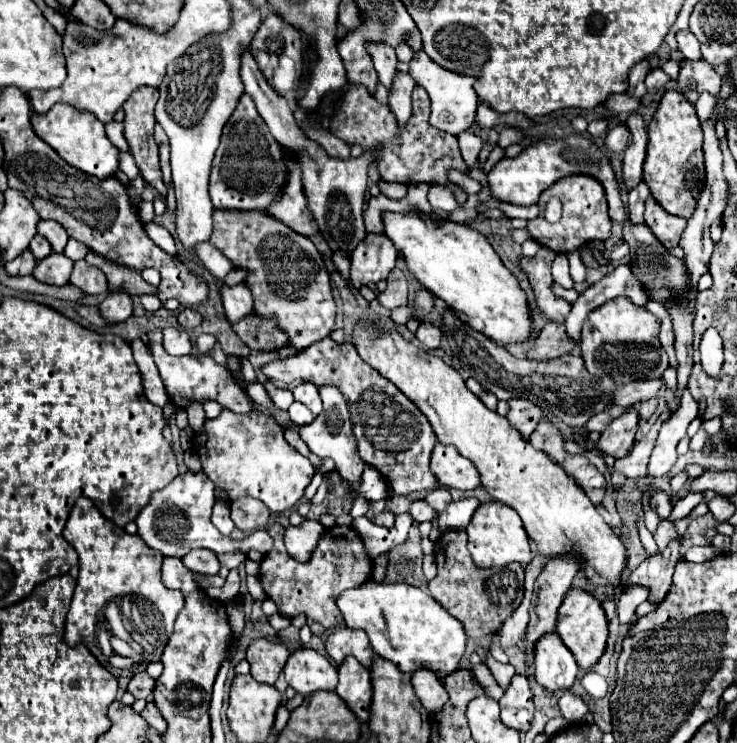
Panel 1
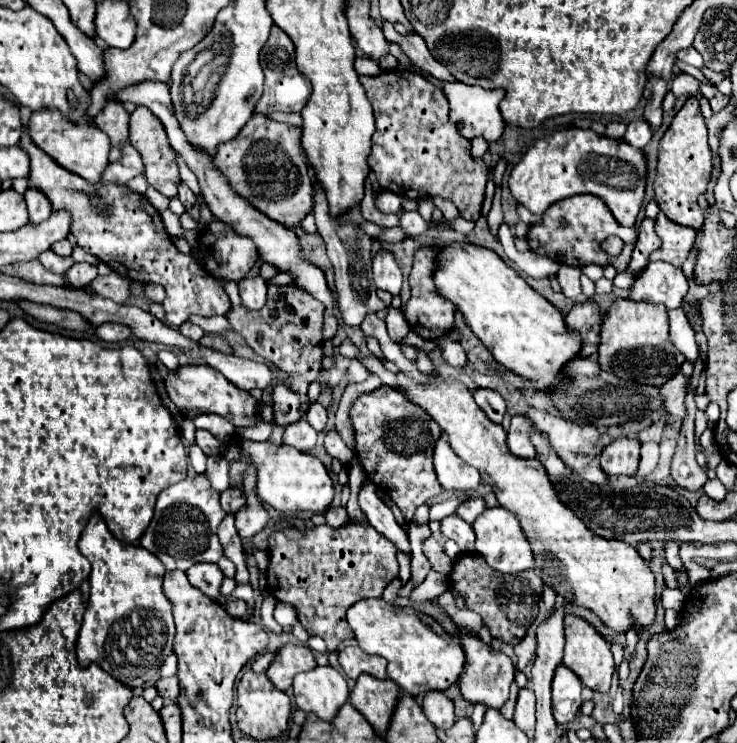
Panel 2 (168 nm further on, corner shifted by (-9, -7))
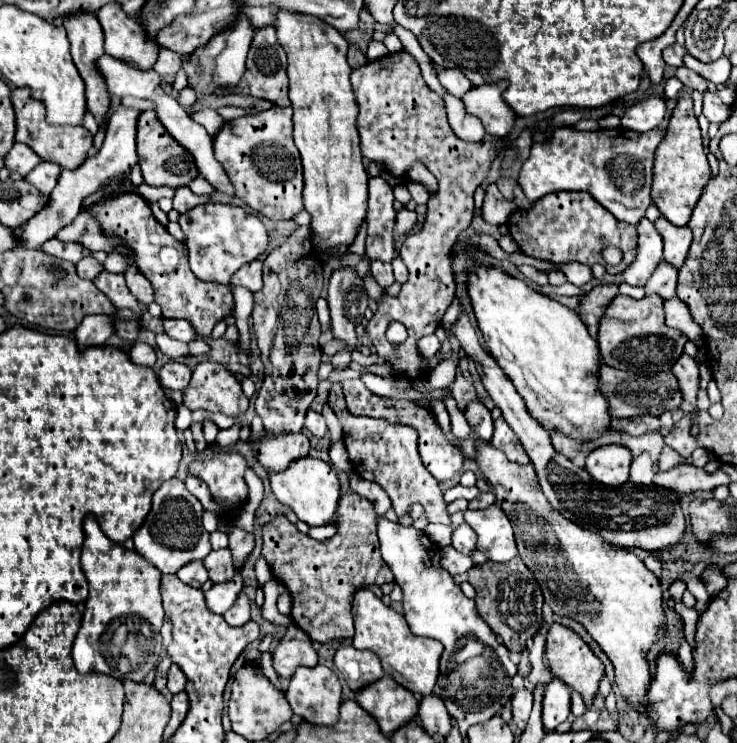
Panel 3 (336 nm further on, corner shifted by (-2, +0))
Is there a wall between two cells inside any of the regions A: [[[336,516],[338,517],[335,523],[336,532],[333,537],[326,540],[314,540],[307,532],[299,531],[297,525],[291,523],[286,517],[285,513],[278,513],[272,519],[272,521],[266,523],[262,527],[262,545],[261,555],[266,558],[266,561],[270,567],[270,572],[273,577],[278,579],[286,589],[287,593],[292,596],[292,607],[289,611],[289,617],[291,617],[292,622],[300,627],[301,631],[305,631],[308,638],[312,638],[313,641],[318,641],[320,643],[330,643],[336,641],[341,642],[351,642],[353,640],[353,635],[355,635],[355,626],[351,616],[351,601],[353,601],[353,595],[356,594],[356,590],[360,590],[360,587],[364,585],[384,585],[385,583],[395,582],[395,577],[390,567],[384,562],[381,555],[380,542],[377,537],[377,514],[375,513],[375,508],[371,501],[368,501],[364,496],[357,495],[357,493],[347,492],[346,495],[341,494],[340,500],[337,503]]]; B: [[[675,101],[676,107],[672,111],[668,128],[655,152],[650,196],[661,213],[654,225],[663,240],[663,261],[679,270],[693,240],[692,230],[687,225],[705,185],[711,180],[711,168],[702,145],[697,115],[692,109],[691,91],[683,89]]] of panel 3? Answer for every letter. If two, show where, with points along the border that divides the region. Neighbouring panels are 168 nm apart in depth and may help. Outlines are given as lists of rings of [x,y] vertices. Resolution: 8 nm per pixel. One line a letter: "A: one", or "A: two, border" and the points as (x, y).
A: one
B: two, border (661, 216), (663, 215), (674, 224), (686, 226)

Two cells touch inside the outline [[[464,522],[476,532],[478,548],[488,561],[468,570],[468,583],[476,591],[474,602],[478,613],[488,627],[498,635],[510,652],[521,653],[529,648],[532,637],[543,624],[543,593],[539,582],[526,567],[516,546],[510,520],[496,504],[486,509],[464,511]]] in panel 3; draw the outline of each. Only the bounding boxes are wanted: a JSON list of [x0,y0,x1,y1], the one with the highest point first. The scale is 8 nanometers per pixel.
[[464,504,519,563],[468,556,543,653]]

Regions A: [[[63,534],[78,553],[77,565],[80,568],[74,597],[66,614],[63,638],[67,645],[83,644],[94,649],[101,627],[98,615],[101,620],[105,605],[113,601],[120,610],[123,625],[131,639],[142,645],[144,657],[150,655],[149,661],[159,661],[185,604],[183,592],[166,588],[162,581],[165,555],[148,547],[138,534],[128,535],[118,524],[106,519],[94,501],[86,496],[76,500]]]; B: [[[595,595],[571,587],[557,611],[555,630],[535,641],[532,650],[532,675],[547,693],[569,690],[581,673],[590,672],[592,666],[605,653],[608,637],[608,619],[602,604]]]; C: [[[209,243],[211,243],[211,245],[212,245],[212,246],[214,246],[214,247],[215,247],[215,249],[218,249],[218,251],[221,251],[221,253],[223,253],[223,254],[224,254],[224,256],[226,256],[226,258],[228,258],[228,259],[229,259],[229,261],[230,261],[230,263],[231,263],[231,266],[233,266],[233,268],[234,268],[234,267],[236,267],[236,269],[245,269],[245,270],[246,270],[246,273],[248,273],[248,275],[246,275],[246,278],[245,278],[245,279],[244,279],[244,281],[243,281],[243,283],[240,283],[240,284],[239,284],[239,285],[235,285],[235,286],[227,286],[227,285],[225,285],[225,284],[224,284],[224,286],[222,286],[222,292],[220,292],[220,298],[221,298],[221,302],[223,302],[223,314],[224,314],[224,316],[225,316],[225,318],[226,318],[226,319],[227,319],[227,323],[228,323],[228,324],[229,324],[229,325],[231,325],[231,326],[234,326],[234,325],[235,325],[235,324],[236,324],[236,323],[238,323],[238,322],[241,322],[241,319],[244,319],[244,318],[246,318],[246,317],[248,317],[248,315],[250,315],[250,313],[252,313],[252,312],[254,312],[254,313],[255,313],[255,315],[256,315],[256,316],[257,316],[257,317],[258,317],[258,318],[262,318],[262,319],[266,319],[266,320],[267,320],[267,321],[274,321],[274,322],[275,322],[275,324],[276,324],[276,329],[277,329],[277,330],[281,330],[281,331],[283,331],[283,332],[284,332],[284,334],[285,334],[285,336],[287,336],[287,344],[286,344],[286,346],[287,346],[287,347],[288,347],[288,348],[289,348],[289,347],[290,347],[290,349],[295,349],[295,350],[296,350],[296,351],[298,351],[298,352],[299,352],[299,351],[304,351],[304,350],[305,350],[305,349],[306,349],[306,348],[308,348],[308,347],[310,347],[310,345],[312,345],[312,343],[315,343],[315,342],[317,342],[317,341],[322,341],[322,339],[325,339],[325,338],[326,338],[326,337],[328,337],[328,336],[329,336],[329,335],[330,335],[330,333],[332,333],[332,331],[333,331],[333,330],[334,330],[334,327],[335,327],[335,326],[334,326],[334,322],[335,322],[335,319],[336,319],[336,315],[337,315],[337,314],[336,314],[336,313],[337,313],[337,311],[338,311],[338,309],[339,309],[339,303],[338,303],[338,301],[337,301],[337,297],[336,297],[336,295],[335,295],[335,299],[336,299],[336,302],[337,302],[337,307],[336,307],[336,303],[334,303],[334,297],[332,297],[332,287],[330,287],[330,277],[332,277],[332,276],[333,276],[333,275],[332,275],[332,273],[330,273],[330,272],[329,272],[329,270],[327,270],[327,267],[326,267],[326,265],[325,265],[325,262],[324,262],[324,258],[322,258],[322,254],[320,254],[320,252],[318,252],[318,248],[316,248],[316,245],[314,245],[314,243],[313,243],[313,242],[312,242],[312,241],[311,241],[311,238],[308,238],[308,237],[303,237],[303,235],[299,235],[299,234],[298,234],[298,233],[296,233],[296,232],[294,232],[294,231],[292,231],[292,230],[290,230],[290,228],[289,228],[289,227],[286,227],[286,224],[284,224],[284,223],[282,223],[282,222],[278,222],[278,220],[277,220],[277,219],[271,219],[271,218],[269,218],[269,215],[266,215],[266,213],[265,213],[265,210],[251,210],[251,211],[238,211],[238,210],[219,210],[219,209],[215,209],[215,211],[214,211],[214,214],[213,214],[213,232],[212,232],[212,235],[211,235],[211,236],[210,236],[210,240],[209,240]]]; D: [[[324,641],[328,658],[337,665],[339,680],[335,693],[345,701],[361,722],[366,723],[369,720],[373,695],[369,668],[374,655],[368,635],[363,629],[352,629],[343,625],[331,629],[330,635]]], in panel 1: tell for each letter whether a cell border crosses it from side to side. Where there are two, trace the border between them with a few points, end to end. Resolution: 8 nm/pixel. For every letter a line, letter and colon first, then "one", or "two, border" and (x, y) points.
A: one
B: two, border (555, 629), (570, 651), (582, 672)
C: two, border (243, 281), (250, 291), (253, 311)
D: two, border (337, 665), (347, 655), (352, 655), (368, 668)

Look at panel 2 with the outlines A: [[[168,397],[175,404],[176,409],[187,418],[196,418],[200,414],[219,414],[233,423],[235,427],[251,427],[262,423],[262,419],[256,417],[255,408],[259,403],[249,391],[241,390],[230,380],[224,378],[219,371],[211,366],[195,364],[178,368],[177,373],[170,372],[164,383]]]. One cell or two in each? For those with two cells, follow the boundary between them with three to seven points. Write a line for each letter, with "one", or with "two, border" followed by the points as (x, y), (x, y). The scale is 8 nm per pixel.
A: one

